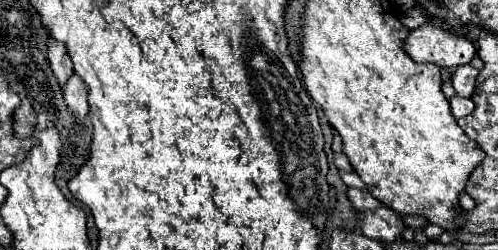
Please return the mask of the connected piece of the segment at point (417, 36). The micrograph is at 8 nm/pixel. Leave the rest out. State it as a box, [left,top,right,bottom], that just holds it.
[404,24,476,68]

